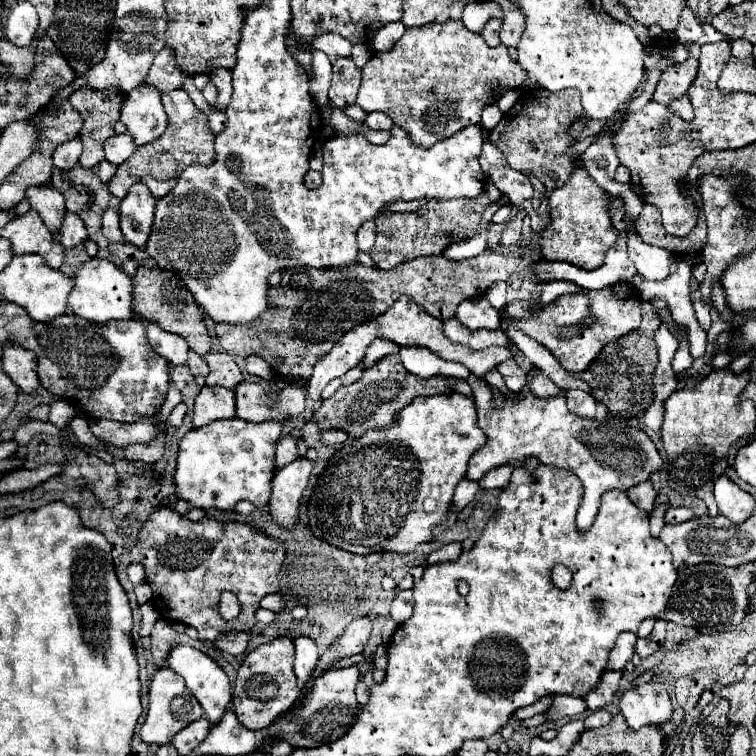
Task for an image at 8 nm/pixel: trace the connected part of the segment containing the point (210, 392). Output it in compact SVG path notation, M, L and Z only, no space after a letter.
M202 387L194 403L194 427L208 425L216 419L236 417L236 393L226 387Z

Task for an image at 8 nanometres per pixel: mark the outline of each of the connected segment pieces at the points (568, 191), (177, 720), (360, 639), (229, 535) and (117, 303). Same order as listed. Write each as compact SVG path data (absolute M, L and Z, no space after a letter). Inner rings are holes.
M576 169L570 181L552 191L548 197L550 223L540 231L540 251L544 259L566 261L580 269L596 269L602 265L606 251L616 241L616 229L606 211L608 193L588 175L586 169Z
M162 667L162 669L158 669L154 673L152 683L150 683L148 699L150 699L150 707L148 707L146 721L144 721L144 725L140 729L140 737L142 737L144 743L150 743L150 745L170 743L172 737L180 729L184 729L186 725L190 725L192 721L196 721L196 719L200 719L204 715L200 703L196 701L196 697L184 685L184 679L178 673L174 673L172 669L168 669L168 667Z
M368 617L356 619L348 625L348 629L344 631L342 637L338 637L330 649L318 659L316 669L312 669L312 681L316 681L316 677L320 677L322 673L326 673L334 663L342 661L344 657L352 657L356 653L362 653L368 637L372 631L372 623Z
M158 507L144 523L130 559L146 567L146 583L154 593L152 605L164 619L194 627L200 641L216 641L224 633L252 631L260 599L278 593L278 573L286 559L286 547L250 523L224 523L208 515L192 523L170 507ZM222 591L238 595L240 615L234 621L224 621L218 613Z
M92 257L74 273L74 287L68 295L68 305L72 313L96 323L106 323L112 319L132 319L132 289L132 277L128 277L120 267L100 257Z

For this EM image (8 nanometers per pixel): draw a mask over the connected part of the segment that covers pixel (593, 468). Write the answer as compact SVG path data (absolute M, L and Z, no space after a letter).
M530 373L526 375L524 387L518 391L518 397L504 397L500 409L492 405L492 389L486 385L474 391L478 427L486 433L488 441L478 449L468 465L468 479L480 481L490 469L510 465L518 467L524 459L534 457L544 465L562 467L564 471L576 475L586 491L578 507L576 523L584 531L594 523L594 517L600 507L600 497L612 489L628 489L642 481L648 481L654 471L662 469L662 459L652 443L652 439L638 427L632 427L626 419L608 415L604 421L582 419L568 411L564 391L554 397L538 397L530 389Z

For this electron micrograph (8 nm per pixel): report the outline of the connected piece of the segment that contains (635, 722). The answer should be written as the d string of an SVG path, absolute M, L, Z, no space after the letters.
M650 681L636 685L622 693L620 713L624 715L628 727L640 729L644 725L664 725L672 715L672 703L666 687L662 683Z

